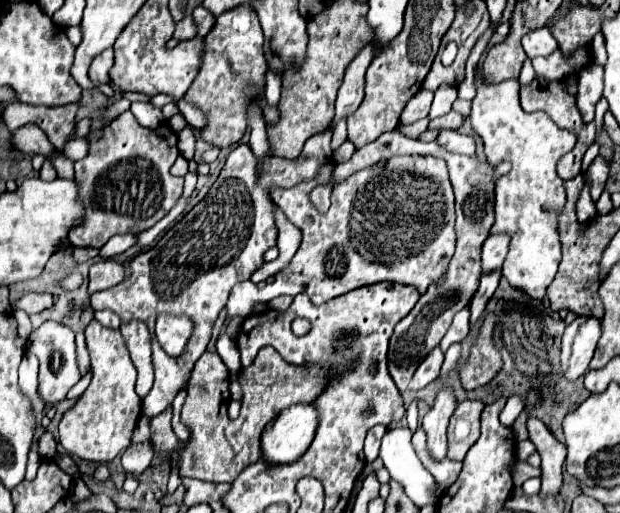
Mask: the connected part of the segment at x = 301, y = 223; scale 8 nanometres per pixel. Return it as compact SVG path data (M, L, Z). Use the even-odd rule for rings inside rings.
M397 156L387 162L379 162L371 168L365 168L341 184L333 188L331 194L331 208L327 214L319 214L311 202L307 200L307 194L317 186L331 178L333 164L325 164L319 172L319 176L311 182L297 184L293 188L273 188L271 196L273 202L283 210L283 214L303 232L303 242L293 256L291 264L275 274L275 280L269 282L265 288L257 288L253 282L239 282L229 294L229 300L225 304L229 316L241 316L247 318L251 314L251 308L257 302L269 302L277 296L289 294L295 296L299 292L307 292L313 304L323 304L339 294L345 294L349 290L355 290L359 286L375 284L375 282L399 282L399 284L411 284L423 294L429 284L435 280L441 280L449 268L451 256L455 252L455 210L453 210L453 190L447 176L447 164L439 158L429 156L413 156L411 164L407 166L407 158Z

